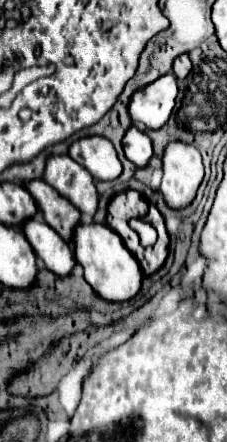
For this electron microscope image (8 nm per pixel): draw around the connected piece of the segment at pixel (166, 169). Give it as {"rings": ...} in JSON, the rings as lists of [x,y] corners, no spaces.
{"rings":[[[173,142],[163,156],[163,182],[161,194],[169,208],[181,210],[195,200],[197,188],[203,180],[201,154],[195,146]]]}

